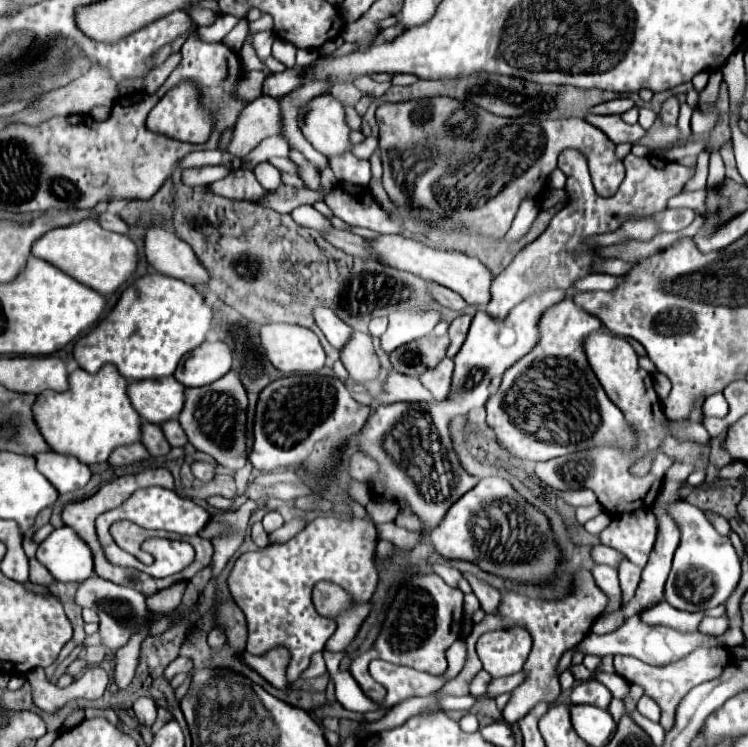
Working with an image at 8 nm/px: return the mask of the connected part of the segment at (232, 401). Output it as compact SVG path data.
M229 371L223 379L197 389L185 389L185 407L179 415L179 423L189 439L189 443L207 455L211 455L219 465L233 471L245 465L245 423L247 423L247 395L235 375Z

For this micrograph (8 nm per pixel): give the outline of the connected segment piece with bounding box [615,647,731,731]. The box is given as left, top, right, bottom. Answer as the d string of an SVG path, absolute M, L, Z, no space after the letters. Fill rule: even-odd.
M699 647L695 649L691 655L675 661L675 663L669 663L665 667L653 667L653 665L647 665L639 659L633 659L633 657L623 657L623 655L617 655L615 657L615 673L621 675L623 679L627 679L629 683L637 683L645 689L645 695L649 695L651 699L655 699L655 703L661 707L661 725L665 731L669 731L673 727L673 721L675 721L675 709L677 705L681 703L681 699L695 687L695 685L701 685L703 681L709 681L709 679L715 679L721 675L721 671L731 663L731 655L727 649L707 649L707 647Z

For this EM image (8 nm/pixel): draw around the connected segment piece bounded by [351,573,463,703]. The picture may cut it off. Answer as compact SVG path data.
M409 575L405 587L401 587L395 595L393 605L389 607L387 621L383 623L381 635L371 647L371 651L363 653L351 663L351 675L359 683L361 691L371 697L375 703L383 703L385 689L373 681L367 667L373 659L383 659L395 665L407 665L411 669L419 669L425 673L445 673L447 659L445 649L461 637L461 621L463 621L463 593L459 589L449 587L439 575Z

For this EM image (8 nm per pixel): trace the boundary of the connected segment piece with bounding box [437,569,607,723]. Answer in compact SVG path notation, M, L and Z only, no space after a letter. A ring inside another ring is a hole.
M581 569L575 575L575 591L573 591L573 595L569 595L567 599L561 599L561 601L547 601L547 603L543 603L539 599L515 597L513 593L505 593L499 611L495 615L487 615L479 625L473 627L471 635L465 639L465 643L467 643L467 663L465 663L463 671L459 673L459 677L451 679L443 689L437 691L437 695L445 697L445 695L467 695L469 693L467 683L483 669L482 663L479 663L479 657L475 653L475 643L477 643L477 639L483 633L499 631L499 629L511 629L511 627L523 627L523 629L527 629L531 633L531 639L533 639L531 653L529 653L527 663L523 667L527 671L527 681L523 681L519 687L515 687L511 691L511 699L509 699L509 703L505 705L505 709L502 711L503 719L507 723L517 723L537 703L545 701L545 703L553 705L555 699L561 693L559 675L557 675L557 665L559 665L561 655L567 649L571 649L571 647L575 647L577 643L583 641L583 637L589 633L589 627L601 615L605 605L607 605L607 595L595 585L591 573L585 571L585 569Z

